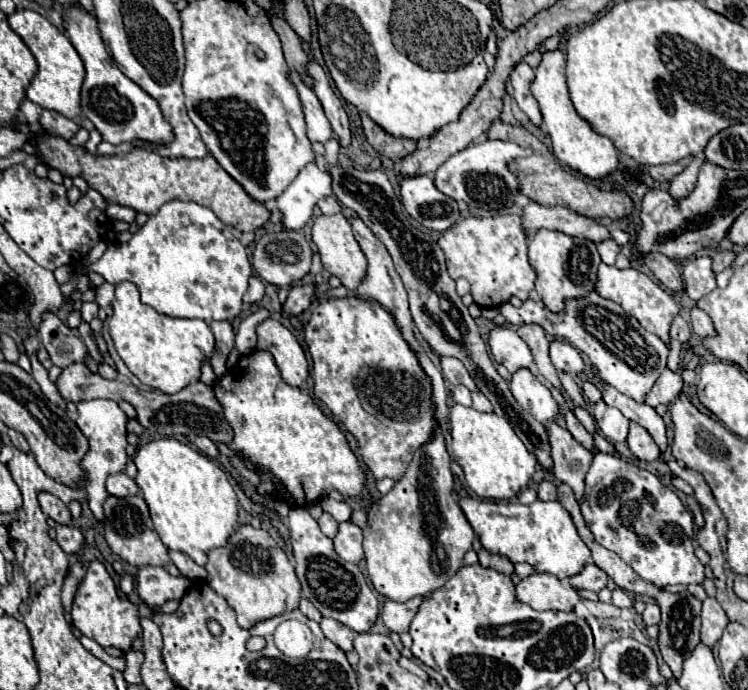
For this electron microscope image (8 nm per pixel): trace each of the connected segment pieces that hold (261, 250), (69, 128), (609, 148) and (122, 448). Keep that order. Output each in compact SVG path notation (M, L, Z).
M280 230L272 234L264 234L252 252L252 266L256 274L276 286L288 286L292 282L302 280L310 272L310 262L312 262L312 250L308 240L300 232L290 232L290 230Z
M44 110L40 116L40 124L48 134L62 136L66 140L70 140L80 130L80 126L74 120L64 118L60 112L54 112L54 110Z
M560 50L554 52L544 52L542 54L542 62L540 66L534 70L536 78L530 86L532 96L538 100L540 104L540 112L546 124L546 130L550 134L552 140L552 150L554 156L566 164L568 168L592 178L592 180L604 180L606 176L614 174L618 168L618 154L614 144L606 138L596 134L590 124L586 124L586 120L582 120L574 106L572 100L568 96L568 86L566 86L566 76L564 76L564 68L566 68L566 58Z
M100 398L90 400L90 402L80 402L78 404L78 414L80 416L76 418L76 424L90 442L90 450L82 460L82 468L86 470L88 504L90 504L90 510L96 516L96 520L104 522L102 504L108 498L104 482L110 474L124 472L124 466L128 462L128 456L126 456L126 444L128 444L128 440L126 440L126 436L128 436L126 422L128 422L128 416L118 408L118 404L114 400L100 400Z

